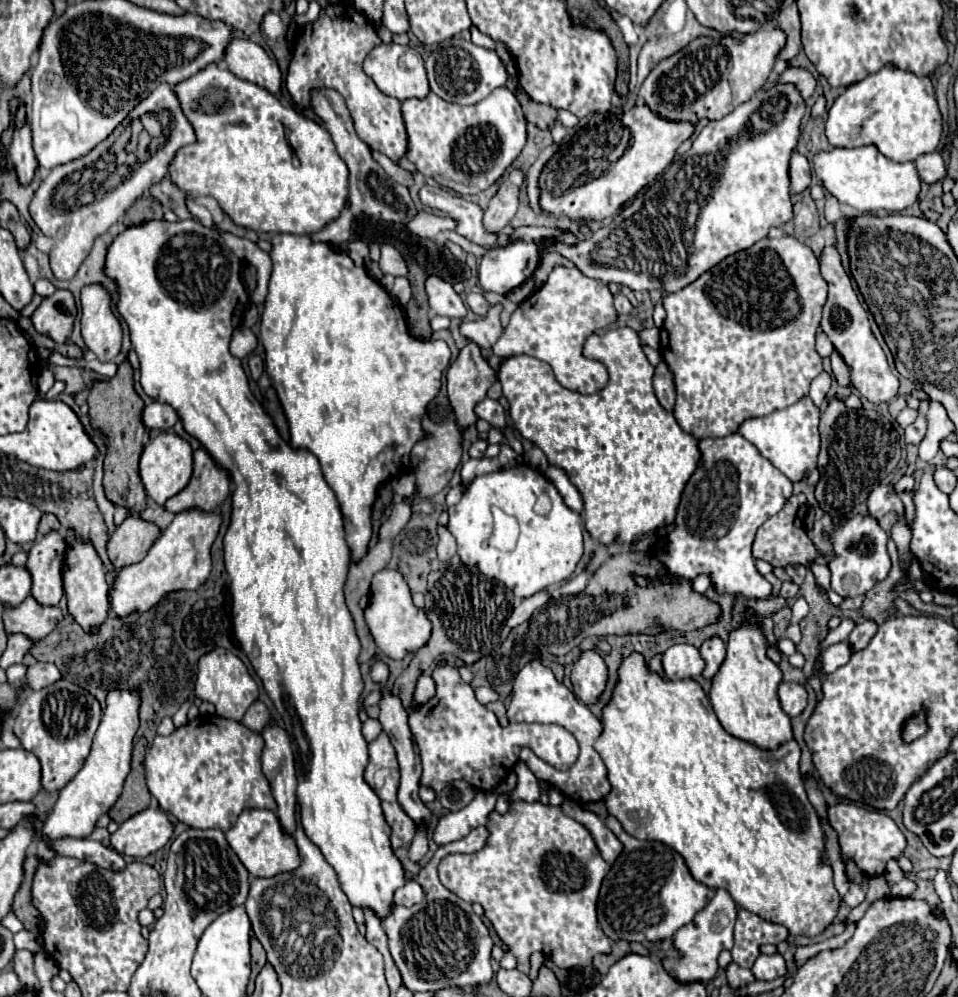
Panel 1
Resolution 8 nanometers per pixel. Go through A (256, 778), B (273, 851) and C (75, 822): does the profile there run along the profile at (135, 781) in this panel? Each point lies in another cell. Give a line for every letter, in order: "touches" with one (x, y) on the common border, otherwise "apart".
A: touches (150, 792)
B: apart
C: touches (125, 777)

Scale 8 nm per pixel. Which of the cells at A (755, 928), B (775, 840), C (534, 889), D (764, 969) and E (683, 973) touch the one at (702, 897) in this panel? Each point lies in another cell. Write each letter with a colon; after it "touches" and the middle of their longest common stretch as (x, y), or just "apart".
A: apart
B: touches (665, 844)
C: touches (596, 907)
D: apart
E: touches (694, 914)

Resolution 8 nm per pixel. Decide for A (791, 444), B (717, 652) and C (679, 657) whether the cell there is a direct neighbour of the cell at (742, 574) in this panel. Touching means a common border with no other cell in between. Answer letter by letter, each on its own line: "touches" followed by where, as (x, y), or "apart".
A: touches (764, 456)
B: apart
C: apart

